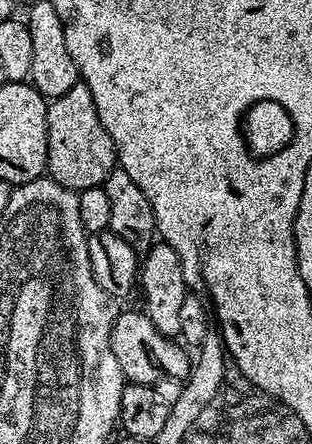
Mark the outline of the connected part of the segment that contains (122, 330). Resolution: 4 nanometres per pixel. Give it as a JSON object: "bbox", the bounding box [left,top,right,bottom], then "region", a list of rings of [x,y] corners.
{"bbox":[110,310,192,385],"region":[[[141,310],[126,311],[119,314],[117,321],[110,330],[110,340],[112,341],[112,353],[116,353],[116,361],[120,365],[123,376],[131,383],[149,383],[155,385],[161,379],[178,379],[185,381],[190,378],[192,370],[192,359],[188,354],[187,348],[181,342],[175,341],[171,336],[160,333],[156,325]]]}

